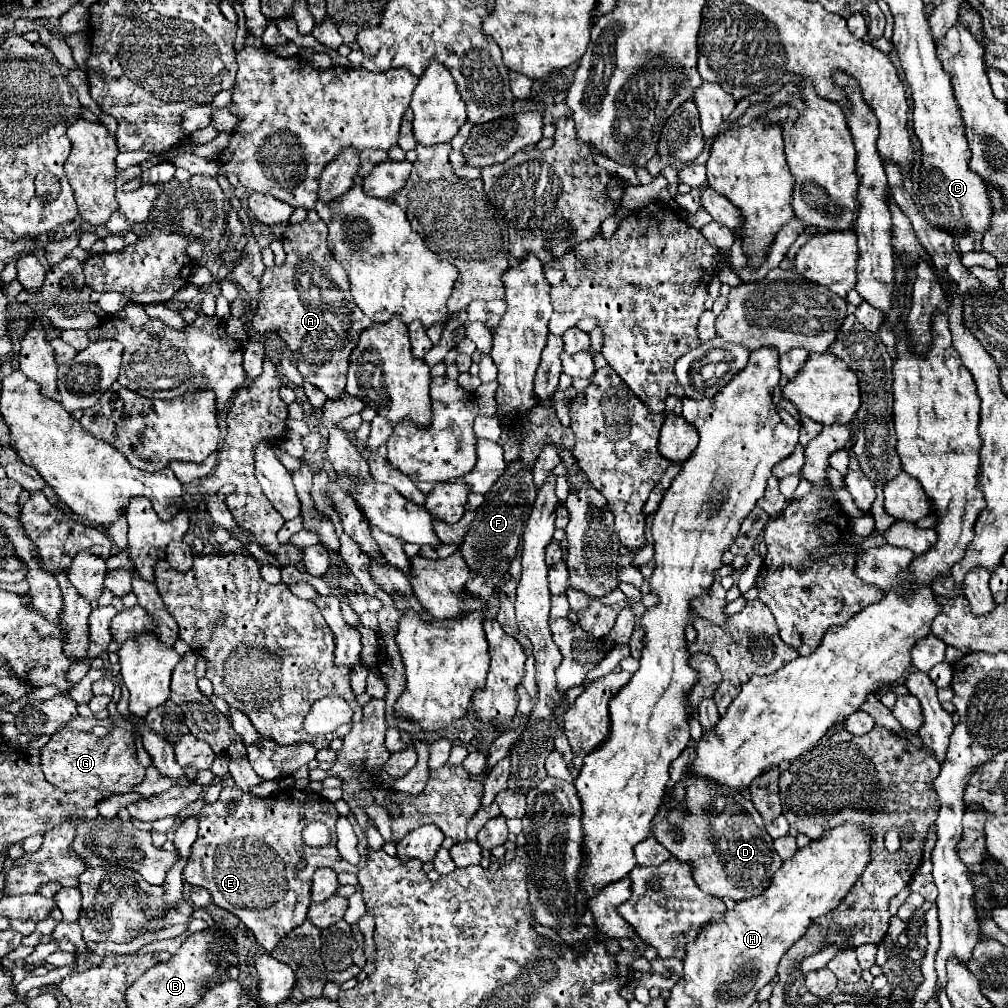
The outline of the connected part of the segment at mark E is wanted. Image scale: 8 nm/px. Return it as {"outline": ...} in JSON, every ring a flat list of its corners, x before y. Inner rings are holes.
{"outline":[[224,787,220,791,218,801,212,805,204,805,198,813,200,831,198,831,198,839,192,845,190,859,188,859,186,871,182,871,182,877,192,885,208,889,218,907,234,913,254,933,256,941,266,951,272,951,282,937,286,937,294,927,298,927,298,923,304,923,306,911,310,905,310,883,316,869,332,867,336,873,342,873,342,871,358,873,358,865,350,865,348,861,344,861,336,849,334,829,336,829,338,817,340,817,338,811,328,799,308,789,302,791,292,787,286,791,278,791,270,797,256,797,250,793,238,793,238,787],[232,799,238,801,238,807,234,813,226,813,226,803],[312,821,322,821,330,825,330,831,332,831,330,845,306,847,302,843,302,829,306,827,306,823,312,823],[300,857,306,859,304,871,296,871,296,863]]}

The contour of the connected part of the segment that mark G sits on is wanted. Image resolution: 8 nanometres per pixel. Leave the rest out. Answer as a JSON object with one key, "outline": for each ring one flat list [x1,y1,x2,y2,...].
{"outline":[[64,727,52,735,52,739,40,749,40,753,44,777,62,791,94,787,114,793,128,793,130,787,138,785,146,775,146,767,142,767,136,759,132,731,120,727,112,727,104,737]]}

